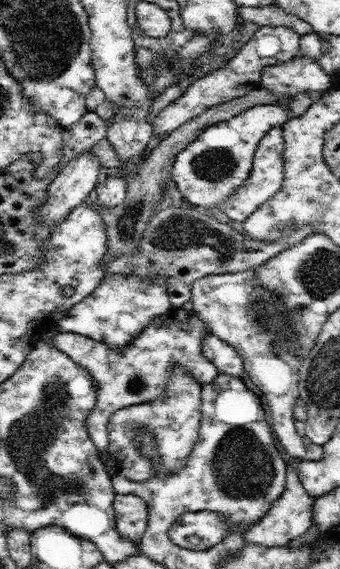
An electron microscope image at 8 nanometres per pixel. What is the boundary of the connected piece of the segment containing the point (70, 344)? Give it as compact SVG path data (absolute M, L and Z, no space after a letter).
M170 306L168 312L152 318L138 338L127 347L116 349L116 352L103 342L76 333L58 333L54 337L52 343L55 347L68 355L78 367L86 369L96 381L96 406L88 413L87 422L90 440L100 454L107 452L107 429L111 416L131 404L150 402L164 396L166 382L177 365L202 385L210 384L218 376L216 366L203 356L202 338L208 334L208 326L194 311Z

